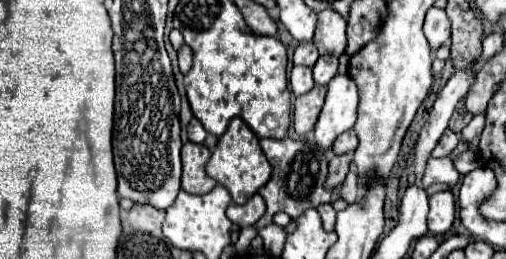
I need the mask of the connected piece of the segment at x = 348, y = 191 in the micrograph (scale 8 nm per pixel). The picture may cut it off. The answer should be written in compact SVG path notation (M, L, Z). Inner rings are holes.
M354 164L350 166L350 172L348 172L348 176L346 176L346 180L340 188L340 198L348 204L358 200L358 170L356 170Z

